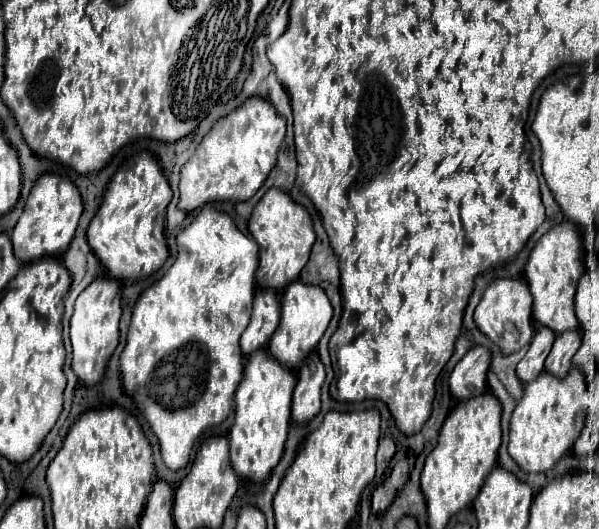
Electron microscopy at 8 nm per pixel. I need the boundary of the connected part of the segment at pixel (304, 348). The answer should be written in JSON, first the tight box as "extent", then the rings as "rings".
{"extent":[268,280,332,370],"rings":[[[302,280],[292,282],[290,286],[284,288],[284,294],[282,294],[282,318],[270,340],[270,346],[268,346],[270,354],[276,360],[284,362],[284,366],[288,366],[290,370],[298,370],[300,362],[318,346],[330,320],[332,320],[332,304],[326,292],[320,286],[304,284]]]}

